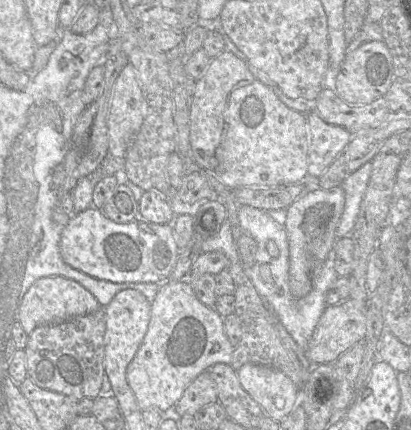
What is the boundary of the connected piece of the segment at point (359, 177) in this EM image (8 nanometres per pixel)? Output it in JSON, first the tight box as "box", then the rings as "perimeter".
{"box":[336,162,372,240],"perimeter":[[[366,162],[358,170],[349,174],[341,184],[345,193],[345,206],[336,229],[336,240],[351,236],[360,213],[371,172],[372,163]]]}

